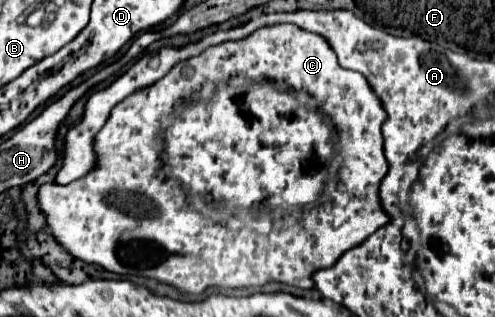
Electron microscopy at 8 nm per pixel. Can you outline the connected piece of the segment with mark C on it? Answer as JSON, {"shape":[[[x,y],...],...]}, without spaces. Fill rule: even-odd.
{"shape":[[[278,23],[278,25],[266,25],[266,27],[262,27],[262,29],[256,29],[256,33],[252,33],[252,35],[250,35],[250,37],[244,37],[244,39],[240,39],[240,41],[224,41],[224,43],[220,43],[220,45],[214,45],[214,47],[208,47],[208,49],[204,49],[204,51],[202,51],[202,53],[200,53],[200,55],[196,55],[196,57],[192,57],[192,59],[188,59],[188,61],[182,61],[182,63],[178,63],[178,65],[174,65],[174,67],[172,67],[172,69],[170,69],[170,73],[168,73],[168,75],[166,75],[166,77],[164,77],[164,79],[160,79],[160,81],[156,81],[156,83],[152,83],[152,85],[148,85],[148,87],[144,87],[144,89],[138,89],[138,91],[134,91],[134,93],[132,93],[132,95],[130,95],[130,97],[128,97],[128,99],[124,99],[124,101],[120,101],[120,103],[118,103],[118,105],[116,105],[116,107],[114,107],[114,109],[112,109],[112,113],[110,113],[110,117],[108,117],[108,121],[106,121],[106,125],[104,125],[104,127],[102,127],[102,129],[100,129],[100,133],[98,133],[98,135],[96,135],[96,137],[94,137],[94,153],[96,153],[96,167],[94,167],[94,169],[92,169],[92,171],[90,171],[90,173],[86,173],[86,175],[84,175],[84,177],[80,177],[80,179],[76,179],[76,181],[72,181],[72,183],[70,183],[70,185],[56,185],[56,183],[46,183],[46,185],[42,185],[42,187],[40,187],[40,189],[38,189],[38,205],[40,205],[40,211],[42,211],[42,215],[44,215],[44,219],[46,219],[46,227],[48,227],[48,231],[50,231],[50,235],[52,235],[52,237],[54,237],[54,241],[56,241],[56,243],[58,243],[58,245],[60,245],[60,247],[62,247],[62,249],[64,249],[64,251],[68,251],[68,253],[70,253],[70,255],[72,255],[72,257],[74,257],[74,259],[80,259],[80,261],[84,261],[84,263],[94,263],[94,265],[100,265],[100,267],[102,267],[102,269],[106,269],[106,271],[112,271],[112,273],[118,273],[118,275],[124,275],[124,277],[146,277],[146,279],[156,279],[156,281],[158,281],[158,283],[164,283],[164,285],[170,285],[170,287],[174,287],[174,289],[178,289],[178,291],[180,291],[180,293],[186,293],[186,295],[189,295],[189,298],[191,298],[191,297],[203,297],[203,299],[204,299],[204,298],[206,298],[206,297],[207,297],[207,296],[208,296],[208,295],[207,295],[207,294],[201,294],[201,295],[200,295],[200,293],[204,293],[204,291],[206,291],[206,289],[210,289],[210,287],[218,287],[218,289],[248,289],[248,287],[264,287],[264,285],[266,285],[266,283],[286,283],[286,285],[292,285],[292,287],[300,287],[300,289],[312,289],[312,287],[314,287],[314,281],[312,281],[312,275],[314,275],[314,273],[316,273],[316,271],[320,271],[320,269],[328,269],[328,267],[332,267],[332,265],[334,265],[334,263],[336,263],[336,261],[338,261],[338,259],[340,259],[340,257],[342,257],[342,253],[344,253],[344,251],[346,251],[346,247],[348,247],[348,249],[352,249],[352,247],[356,247],[356,245],[360,245],[360,243],[362,243],[362,241],[364,241],[364,239],[366,239],[366,237],[370,237],[370,235],[372,235],[372,233],[374,233],[374,231],[376,231],[376,229],[380,229],[380,227],[384,227],[384,225],[386,225],[386,223],[388,223],[388,221],[390,221],[390,217],[388,217],[388,213],[386,213],[386,211],[382,211],[382,205],[380,205],[380,197],[378,197],[378,189],[380,189],[380,183],[382,183],[382,179],[384,179],[384,175],[386,175],[386,173],[388,173],[388,161],[386,161],[386,157],[384,157],[384,147],[382,147],[382,131],[380,131],[380,129],[382,129],[382,123],[384,123],[384,121],[386,121],[386,111],[384,111],[384,107],[382,107],[382,103],[380,103],[380,99],[378,99],[378,97],[376,97],[376,93],[374,93],[374,91],[372,91],[372,87],[370,87],[370,83],[368,83],[368,79],[366,79],[366,77],[364,77],[364,75],[360,75],[360,73],[356,73],[356,71],[348,71],[348,69],[342,69],[342,67],[340,67],[340,65],[338,65],[338,59],[336,59],[336,53],[334,53],[334,51],[332,51],[332,47],[330,47],[330,45],[328,45],[328,41],[326,41],[326,39],[324,39],[324,37],[322,37],[322,35],[316,35],[316,33],[310,33],[310,31],[304,31],[304,29],[300,29],[300,27],[296,27],[296,25],[292,25],[292,23],[282,23],[282,25],[280,25],[280,23]],[[232,75],[242,75],[242,77],[246,77],[246,79],[250,79],[250,81],[248,81],[248,83],[244,83],[244,85],[242,85],[242,87],[236,87],[236,85],[230,85],[230,83],[226,83],[226,81],[228,81],[228,79],[230,79],[230,77],[232,77]],[[272,81],[282,81],[282,83],[284,83],[284,85],[288,85],[288,87],[284,87],[284,89],[282,89],[282,87],[274,87],[274,85],[276,85],[276,83],[272,83]],[[322,109],[324,109],[324,113],[328,113],[328,115],[330,115],[330,117],[332,117],[332,121],[334,121],[334,127],[336,127],[336,131],[338,131],[338,135],[340,135],[340,155],[342,155],[342,167],[340,167],[340,171],[337,171],[337,173],[336,173],[336,175],[335,175],[335,179],[336,179],[336,180],[337,180],[337,181],[338,181],[338,185],[337,185],[337,187],[336,187],[336,191],[335,191],[335,192],[334,192],[334,193],[333,193],[333,194],[334,194],[334,195],[332,195],[332,198],[331,198],[331,199],[329,199],[329,200],[327,200],[327,201],[325,201],[325,202],[324,202],[324,203],[323,203],[323,206],[322,206],[322,207],[314,207],[314,209],[312,209],[312,211],[302,211],[302,209],[298,209],[298,211],[294,211],[294,213],[292,213],[292,211],[293,211],[293,210],[295,210],[295,209],[297,209],[297,208],[306,208],[306,207],[308,207],[308,205],[314,205],[314,203],[318,203],[318,201],[320,201],[320,199],[322,199],[322,191],[324,191],[324,185],[316,185],[316,181],[320,181],[320,177],[324,177],[324,163],[326,163],[326,165],[328,165],[328,161],[334,161],[334,155],[336,155],[336,149],[334,149],[334,141],[332,141],[332,137],[334,137],[334,129],[332,129],[332,125],[327,125],[327,124],[326,124],[326,122],[324,122],[324,121],[325,121],[325,119],[324,119],[324,118],[323,118],[323,117],[324,117],[324,115],[322,115],[322,113],[320,113],[320,111],[322,111]],[[210,219],[214,219],[214,221],[220,221],[220,219],[228,219],[228,223],[222,223],[222,225],[216,225],[216,223],[212,223],[212,221],[210,221]]]}

